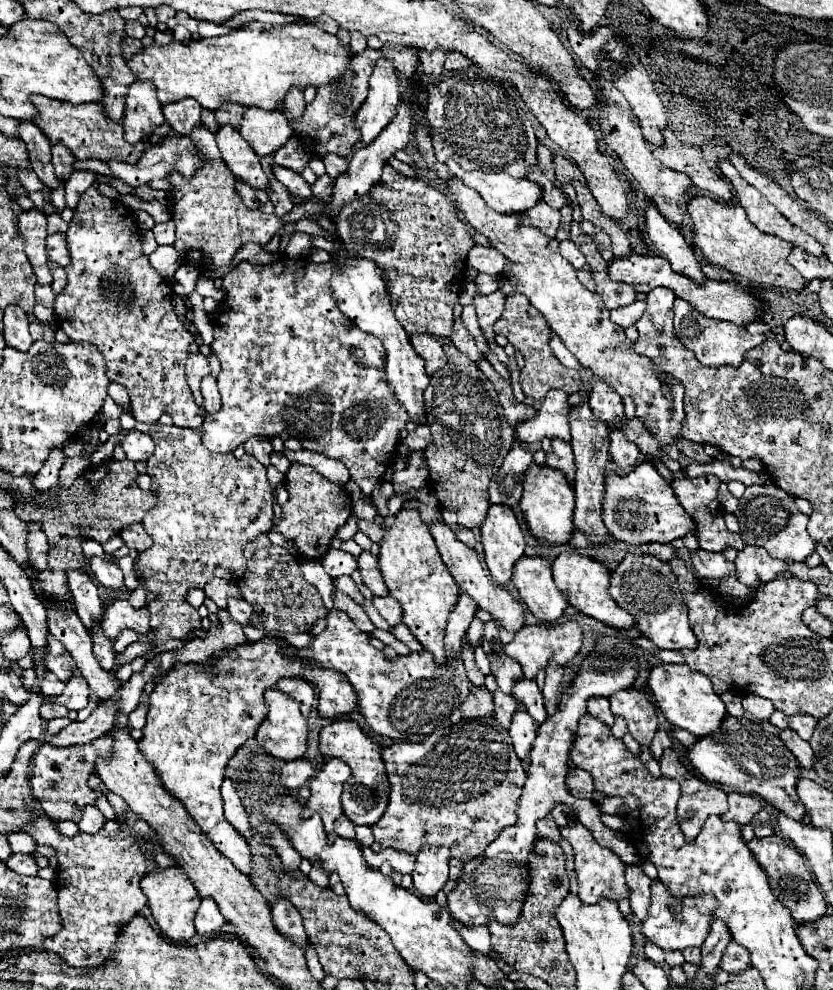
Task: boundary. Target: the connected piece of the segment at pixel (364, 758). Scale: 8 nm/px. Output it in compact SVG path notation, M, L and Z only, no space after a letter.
M335 720L319 734L319 752L325 760L339 758L351 768L351 778L343 786L343 814L355 824L375 824L389 802L389 782L381 758L381 746L375 744L353 720Z

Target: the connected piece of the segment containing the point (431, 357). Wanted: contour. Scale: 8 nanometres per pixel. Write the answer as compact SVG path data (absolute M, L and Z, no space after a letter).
M413 334L411 344L415 352L425 360L425 370L429 376L433 376L437 370L441 370L447 364L447 356L443 356L443 346L433 336Z

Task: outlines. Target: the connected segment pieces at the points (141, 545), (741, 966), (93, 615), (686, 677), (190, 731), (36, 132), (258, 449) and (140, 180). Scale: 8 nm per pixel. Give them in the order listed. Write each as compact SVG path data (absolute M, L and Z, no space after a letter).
M131 524L131 526L127 526L125 530L123 530L123 534L119 534L121 538L123 538L123 542L129 546L129 548L133 548L133 550L137 550L137 552L143 552L143 550L147 550L153 542L151 542L151 536L147 536L145 534L145 528L143 528L143 524Z
M729 942L723 958L721 958L721 970L725 972L741 972L747 970L751 966L751 958L747 954L747 950L743 946L739 946L737 942Z
M67 572L67 582L75 600L75 608L77 608L77 616L81 618L81 622L85 624L85 628L89 632L97 630L101 626L101 614L103 614L103 600L99 598L99 590L97 586L91 582L91 578L81 572Z
M685 664L653 666L649 670L647 686L649 686L649 692L653 694L653 698L657 700L657 706L663 712L663 716L667 718L667 722L677 728L689 730L695 736L707 736L707 734L715 732L715 728L719 728L721 720L727 716L725 704L715 694L711 680L705 674L691 672L691 668Z
M263 638L239 646L239 650L231 650L231 654L223 654L219 666L199 666L191 662L175 666L171 674L165 674L163 682L159 682L149 696L147 724L143 728L143 738L137 742L143 756L161 776L163 786L181 800L203 834L207 834L215 848L243 874L249 874L253 868L249 842L223 816L221 782L229 758L247 738L255 736L259 724L267 716L263 692L285 676L303 676L319 686L321 718L337 718L357 708L355 690L343 674L309 666L301 662L299 656L291 658L291 662L283 662L283 658L279 658L279 642L275 642L275 638Z
M21 122L19 138L27 142L27 150L31 154L31 166L39 176L39 180L51 188L57 188L57 178L51 166L51 144L47 136L41 132L41 128L35 126L33 122Z
M265 436L249 438L243 448L245 448L247 454L253 454L261 464L269 466L269 454L273 452L273 446L271 446L271 440L269 438L265 438Z
M171 134L159 146L149 146L137 164L119 160L109 160L107 164L115 178L123 180L131 188L137 188L153 178L165 178L171 170L179 170L185 178L189 178L199 168L201 158L187 136Z

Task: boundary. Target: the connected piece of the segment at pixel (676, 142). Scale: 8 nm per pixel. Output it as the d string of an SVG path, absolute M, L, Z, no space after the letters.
M665 128L663 130L665 136L665 146L651 146L655 158L659 158L667 168L677 170L687 174L689 178L693 178L693 184L701 190L723 190L725 186L725 178L721 178L721 170L719 170L719 162L717 162L717 170L713 170L713 166L709 166L709 162L703 158L701 150L689 144L683 144L673 130Z

